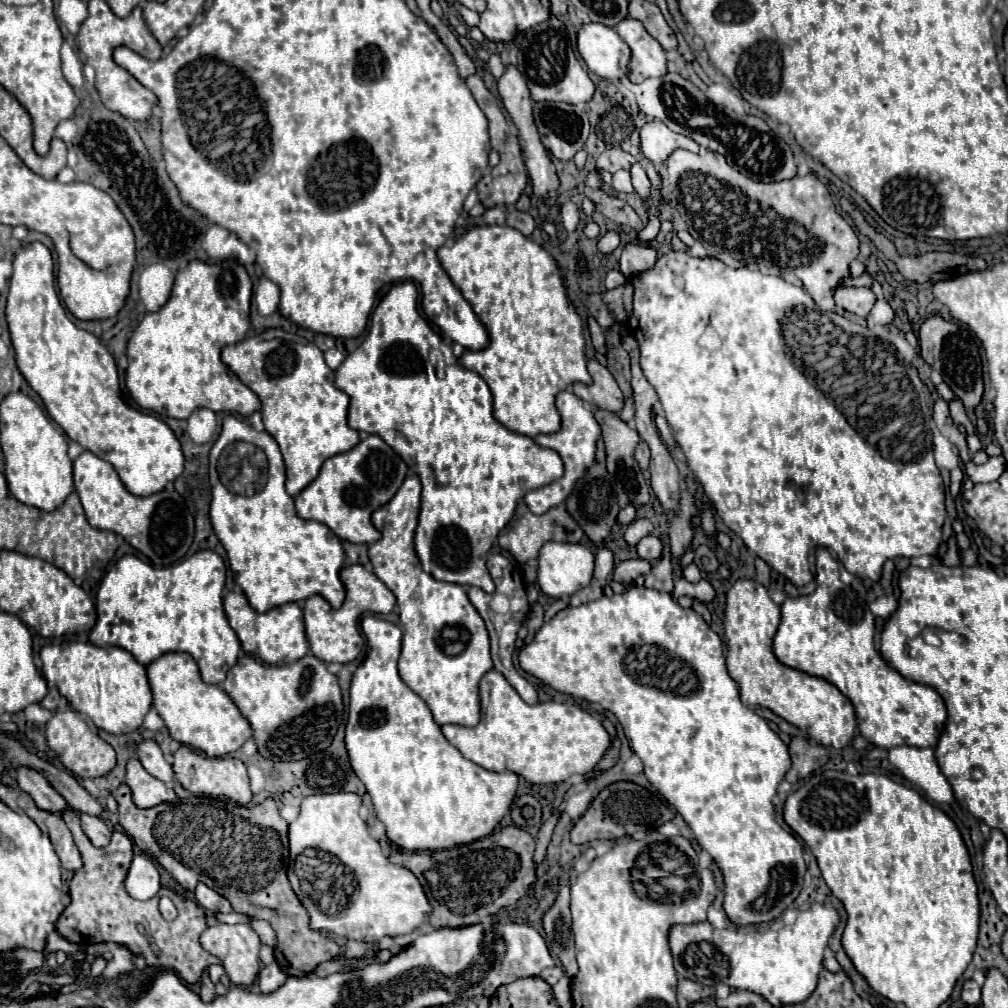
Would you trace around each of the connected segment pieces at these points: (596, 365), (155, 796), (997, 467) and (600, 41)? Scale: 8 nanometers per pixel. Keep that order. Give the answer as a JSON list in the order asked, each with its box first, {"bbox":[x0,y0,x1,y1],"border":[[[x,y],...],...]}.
[{"bbox":[574,360,624,412],"border":[[[588,360],[588,372],[592,376],[592,382],[590,384],[576,382],[574,394],[578,398],[582,398],[584,402],[592,404],[594,408],[618,412],[624,406],[624,396],[618,388],[614,376],[598,360]]]},{"bbox":[124,758,176,808],"border":[[[130,758],[126,764],[124,784],[132,790],[132,800],[136,808],[152,808],[162,802],[174,802],[176,794],[158,778],[150,776],[136,758]]]},{"bbox":[965,455,1007,482],"border":[[[1003,455],[993,456],[982,466],[976,466],[974,462],[968,462],[965,465],[965,473],[972,482],[992,482],[1001,476],[1006,466],[1007,462]]]},{"bbox":[578,22,630,80],"border":[[[594,22],[582,24],[578,28],[578,52],[588,70],[606,80],[618,80],[628,72],[630,48],[614,28]]]}]

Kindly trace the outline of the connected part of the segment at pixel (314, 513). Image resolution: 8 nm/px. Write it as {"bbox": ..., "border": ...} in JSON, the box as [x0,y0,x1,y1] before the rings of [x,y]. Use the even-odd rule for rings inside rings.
{"bbox":[296,434,408,544],"border":[[[370,434],[358,446],[348,452],[328,458],[316,480],[312,480],[296,498],[296,512],[304,520],[316,520],[326,524],[340,540],[354,544],[372,544],[380,538],[380,532],[372,526],[370,516],[376,508],[386,504],[408,474],[406,462],[380,438]]]}

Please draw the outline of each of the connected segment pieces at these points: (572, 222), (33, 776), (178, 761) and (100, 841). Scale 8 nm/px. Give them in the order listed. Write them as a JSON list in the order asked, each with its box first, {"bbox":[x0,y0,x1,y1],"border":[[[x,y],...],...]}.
[{"bbox":[560,200,580,232],"border":[[[566,200],[562,204],[562,208],[560,208],[560,218],[562,218],[562,226],[568,232],[572,232],[578,226],[578,222],[580,222],[580,210],[578,210],[578,206],[574,202]]]},{"bbox":[16,768,66,814],"border":[[[20,768],[16,776],[18,776],[20,788],[32,796],[32,800],[40,810],[46,810],[52,814],[62,814],[66,810],[66,800],[46,782],[42,774],[30,768]]]},{"bbox":[172,746,252,806],"border":[[[180,746],[174,752],[172,768],[174,768],[174,778],[182,784],[182,788],[186,788],[188,792],[192,792],[196,796],[224,796],[228,800],[234,800],[234,802],[242,804],[242,806],[246,806],[252,800],[246,766],[238,758],[228,758],[228,756],[208,758],[200,752],[196,752],[196,750]]]},{"bbox":[80,814,110,848],"border":[[[80,814],[80,820],[82,820],[82,830],[86,832],[86,836],[90,838],[90,842],[96,846],[96,848],[104,848],[108,842],[110,842],[110,828],[104,824],[102,818],[98,816],[90,816],[90,814]]]}]

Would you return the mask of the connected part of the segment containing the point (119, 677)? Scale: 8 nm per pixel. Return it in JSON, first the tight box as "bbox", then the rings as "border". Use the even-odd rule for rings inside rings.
{"bbox":[40,640,152,734],"border":[[[64,640],[60,644],[46,644],[40,650],[40,660],[42,678],[58,686],[74,712],[88,716],[96,728],[108,734],[126,734],[140,728],[152,706],[146,668],[122,648],[100,648],[90,642]]]}

